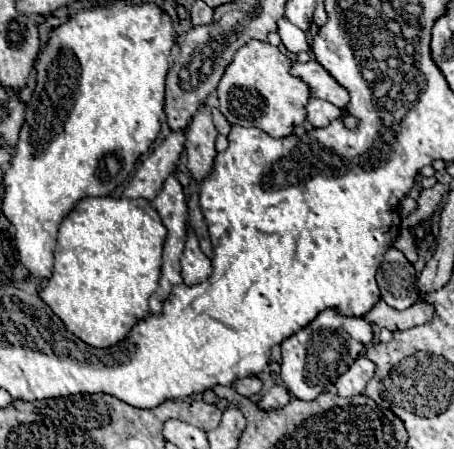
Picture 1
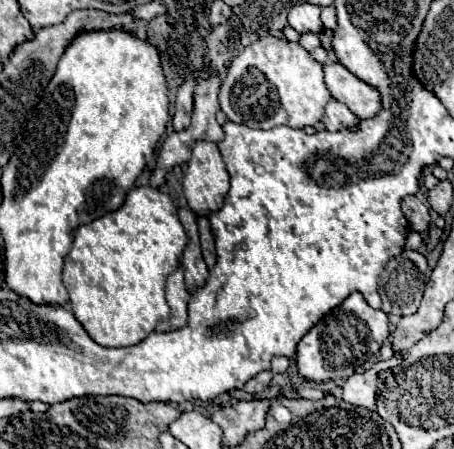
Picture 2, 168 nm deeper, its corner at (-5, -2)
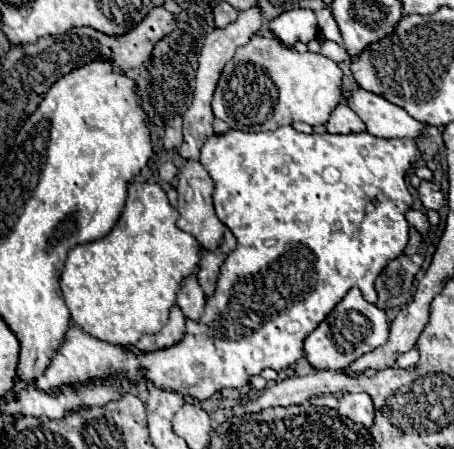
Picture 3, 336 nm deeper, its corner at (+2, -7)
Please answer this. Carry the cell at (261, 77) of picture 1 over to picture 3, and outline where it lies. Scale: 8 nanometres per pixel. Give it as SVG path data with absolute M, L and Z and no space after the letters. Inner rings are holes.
M254 35L224 67L212 99L212 111L230 129L248 133L278 129L294 121L316 127L324 125L342 101L340 79L342 71L334 61L310 51L298 53L274 37Z

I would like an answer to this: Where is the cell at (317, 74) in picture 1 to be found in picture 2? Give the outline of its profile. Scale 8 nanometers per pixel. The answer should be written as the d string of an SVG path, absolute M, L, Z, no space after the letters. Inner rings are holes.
M325 64L325 84L335 100L347 104L361 120L375 118L381 110L381 94L375 86L355 78L343 64Z

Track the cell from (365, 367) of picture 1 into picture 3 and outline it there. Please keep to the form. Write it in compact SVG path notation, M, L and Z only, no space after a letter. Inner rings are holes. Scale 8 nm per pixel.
M346 393L340 397L338 401L338 413L356 421L356 423L362 423L364 427L370 427L372 421L374 421L374 405L372 405L372 399L368 393Z

